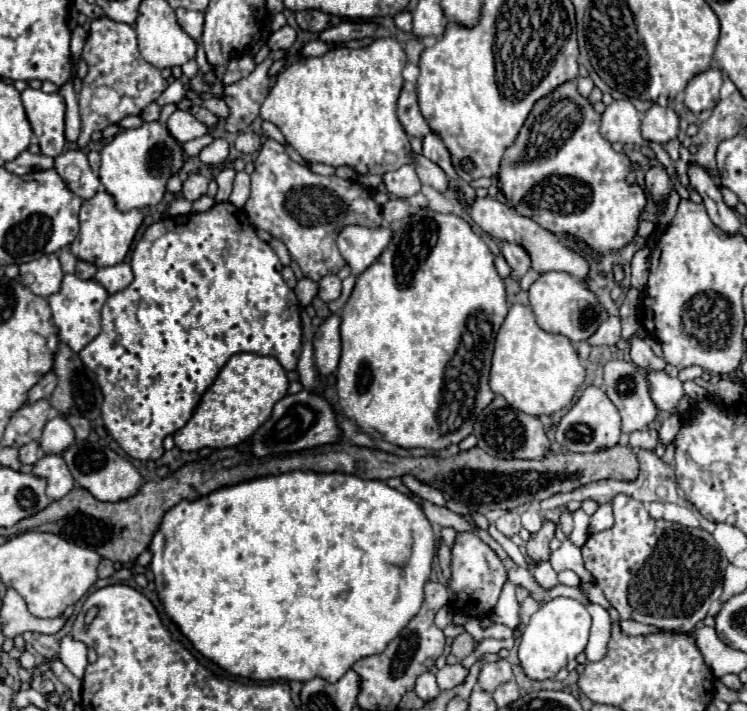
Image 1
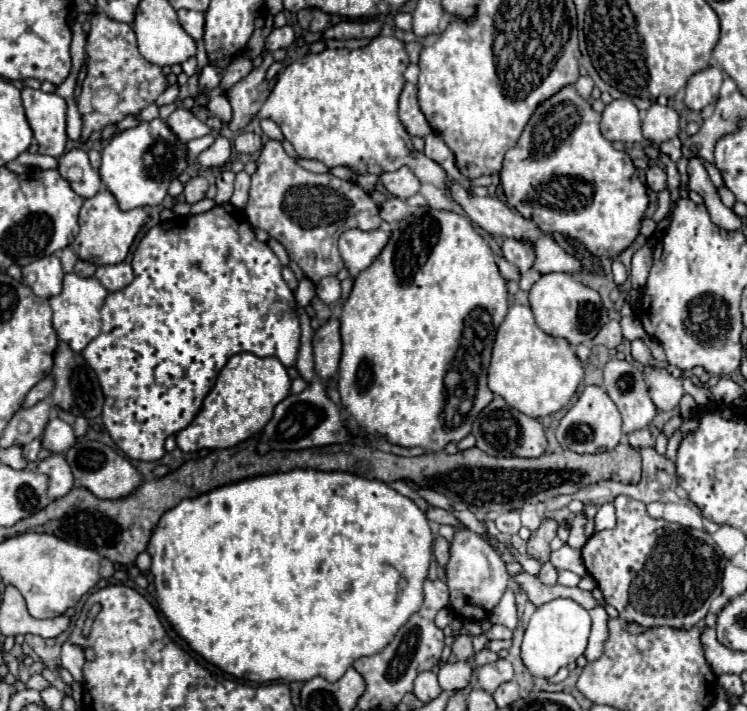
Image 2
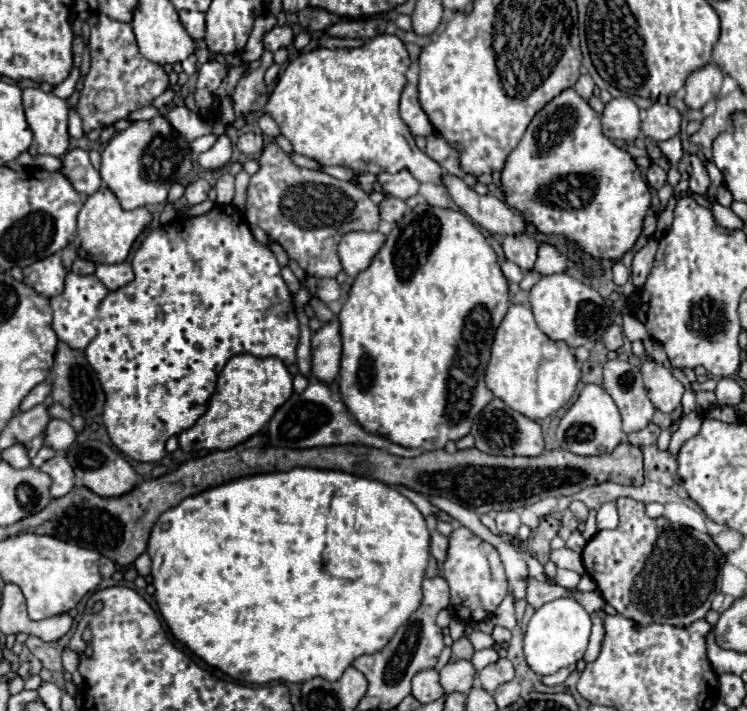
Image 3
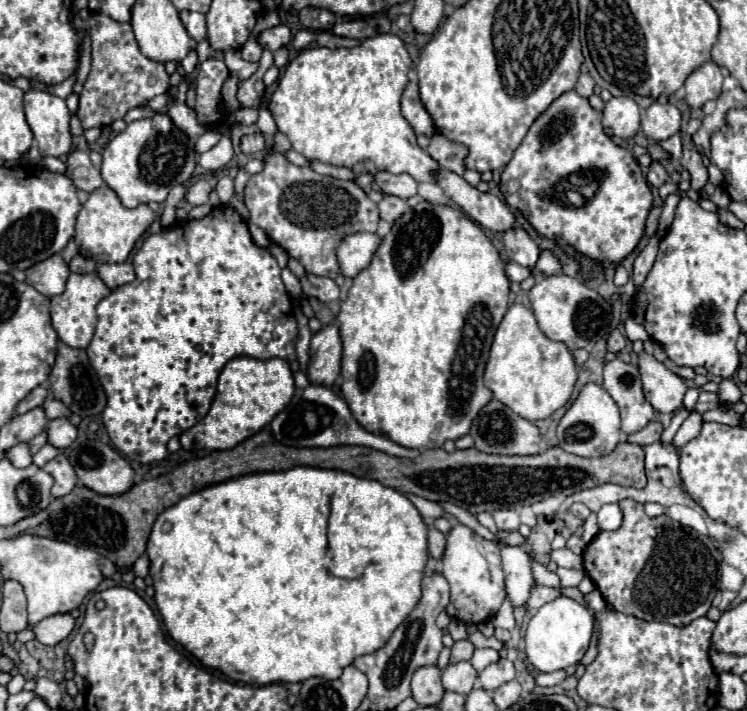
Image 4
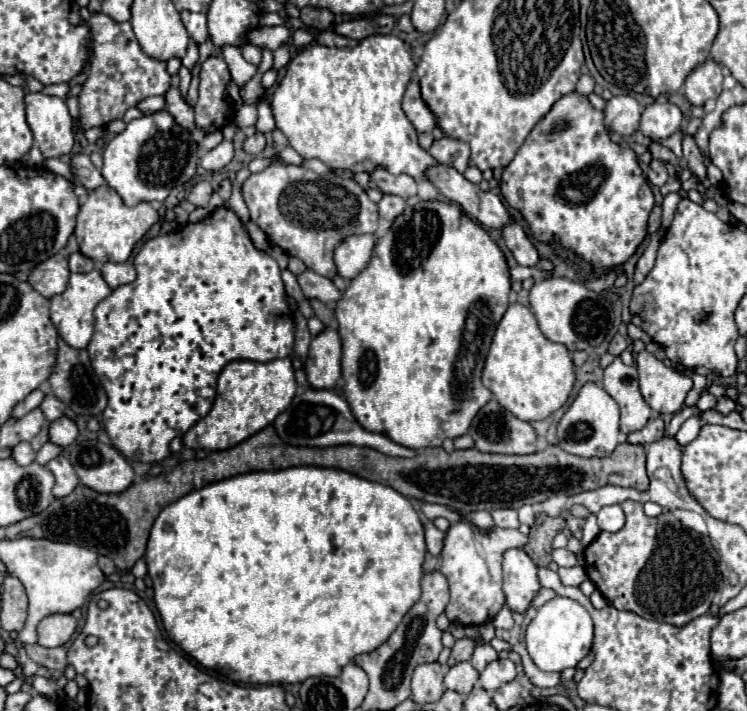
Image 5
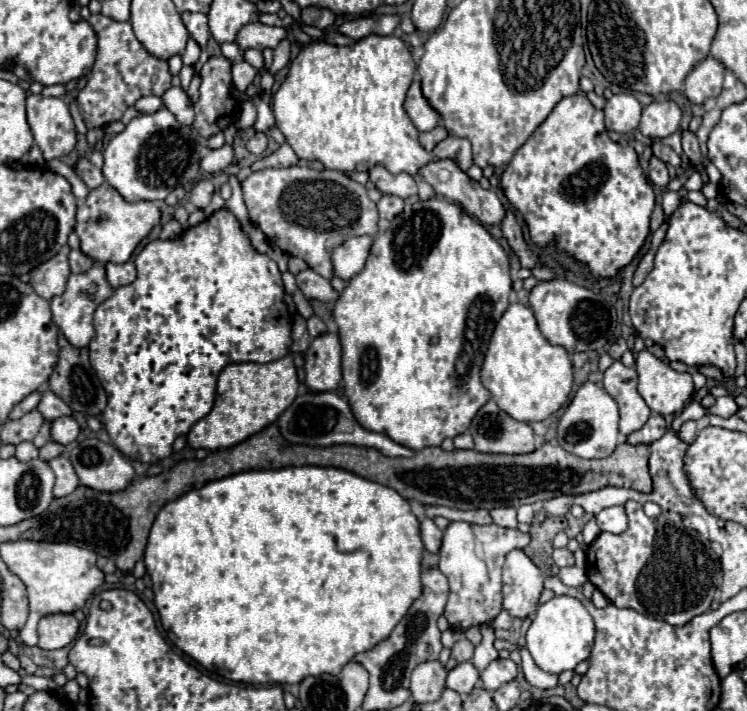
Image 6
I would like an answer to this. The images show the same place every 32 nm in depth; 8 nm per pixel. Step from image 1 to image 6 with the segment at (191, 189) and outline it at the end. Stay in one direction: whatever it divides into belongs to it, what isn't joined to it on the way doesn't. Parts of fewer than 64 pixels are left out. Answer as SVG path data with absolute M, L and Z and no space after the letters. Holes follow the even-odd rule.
M200 180L190 192L190 202L196 208L206 208L210 204L212 194L214 194L214 184L210 180Z

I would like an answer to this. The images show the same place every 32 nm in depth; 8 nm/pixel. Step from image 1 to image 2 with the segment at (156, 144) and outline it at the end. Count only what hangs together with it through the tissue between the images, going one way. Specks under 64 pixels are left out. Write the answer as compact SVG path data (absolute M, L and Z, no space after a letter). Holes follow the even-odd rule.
M160 118L140 122L136 128L118 132L102 150L100 178L102 184L114 194L120 210L140 206L156 206L168 194L170 180L178 178L186 168L186 144L172 136L172 130Z

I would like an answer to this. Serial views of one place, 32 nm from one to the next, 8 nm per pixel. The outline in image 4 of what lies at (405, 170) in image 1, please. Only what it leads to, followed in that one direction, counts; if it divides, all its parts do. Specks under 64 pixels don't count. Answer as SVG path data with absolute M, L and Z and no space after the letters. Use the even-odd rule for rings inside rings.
M382 170L374 176L374 180L376 180L376 184L380 186L380 190L384 194L392 194L392 196L398 196L402 200L408 200L410 196L414 196L416 188L418 188L418 182L406 172L390 174L390 172Z

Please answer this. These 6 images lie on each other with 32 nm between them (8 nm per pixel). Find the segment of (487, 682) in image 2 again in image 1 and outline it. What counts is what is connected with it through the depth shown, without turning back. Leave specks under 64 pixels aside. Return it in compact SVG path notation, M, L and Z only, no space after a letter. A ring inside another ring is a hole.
M498 660L494 664L484 664L482 670L480 670L480 676L478 676L478 686L484 690L484 692L494 692L500 684L504 682L510 682L514 678L512 674L512 666L506 662L506 660Z

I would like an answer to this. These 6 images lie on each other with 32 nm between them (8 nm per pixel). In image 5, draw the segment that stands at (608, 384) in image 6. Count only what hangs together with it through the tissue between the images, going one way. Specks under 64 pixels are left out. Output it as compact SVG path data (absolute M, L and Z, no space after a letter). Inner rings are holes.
M620 358L604 368L604 390L620 406L620 430L624 434L644 428L652 416L652 408L640 394L636 366L626 366Z

